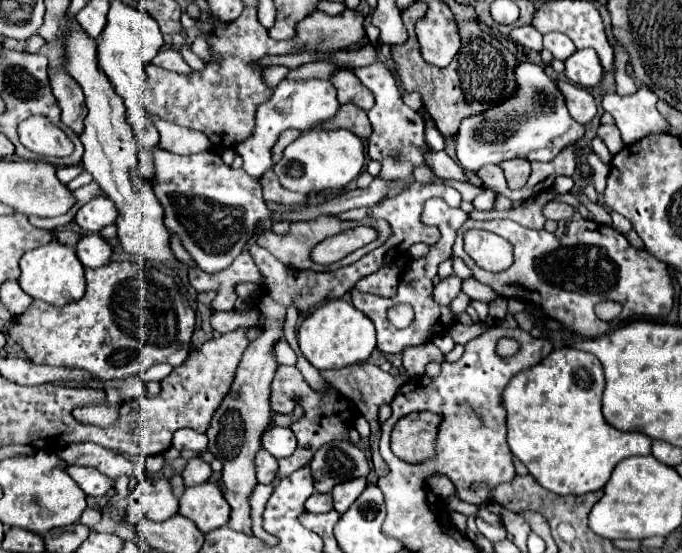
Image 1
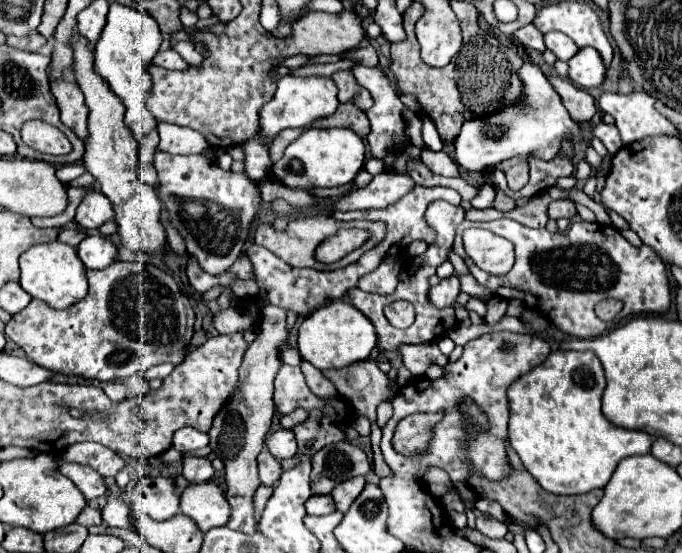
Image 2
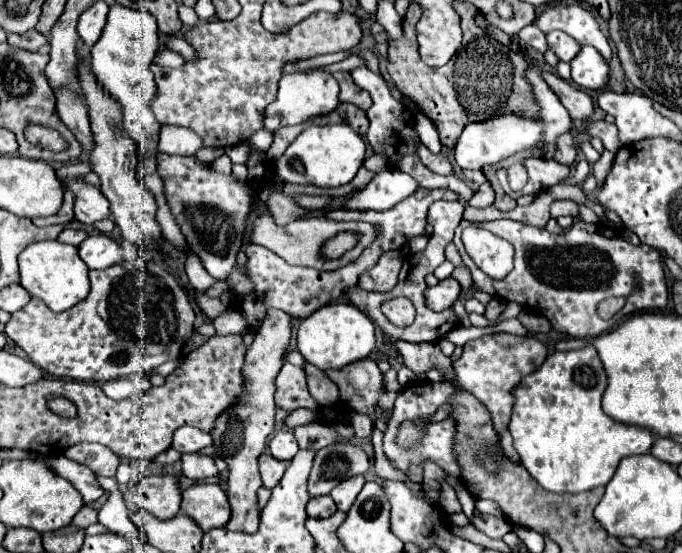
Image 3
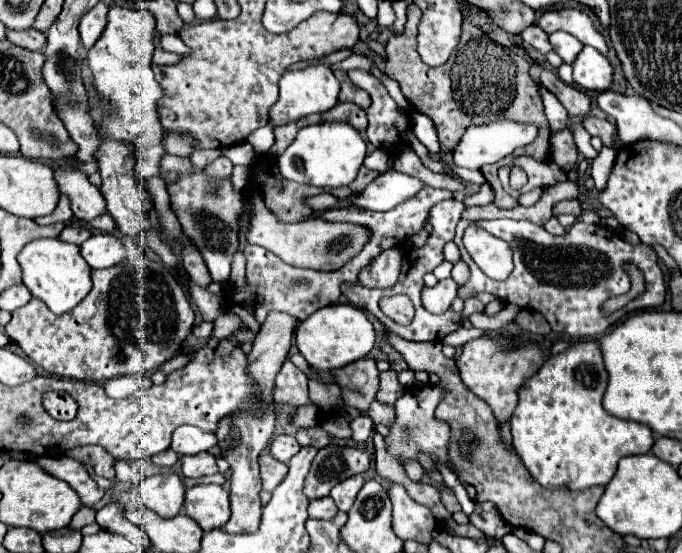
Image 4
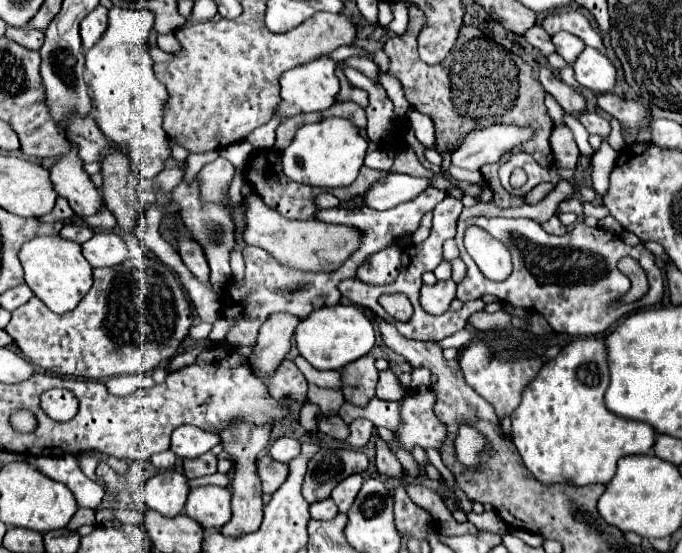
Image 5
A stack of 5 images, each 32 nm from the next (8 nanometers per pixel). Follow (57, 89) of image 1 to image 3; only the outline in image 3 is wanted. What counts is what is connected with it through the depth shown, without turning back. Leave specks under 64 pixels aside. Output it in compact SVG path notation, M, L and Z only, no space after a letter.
M62 88L60 92L56 92L56 110L58 110L60 120L66 124L66 128L82 144L80 160L88 162L88 156L94 148L94 136L90 130L88 108L86 108L82 96L76 96L76 92Z

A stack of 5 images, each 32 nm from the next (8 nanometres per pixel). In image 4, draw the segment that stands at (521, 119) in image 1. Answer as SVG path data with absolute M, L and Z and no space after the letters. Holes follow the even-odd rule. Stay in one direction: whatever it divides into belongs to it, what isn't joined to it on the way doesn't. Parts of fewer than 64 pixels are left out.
M540 86L540 92L542 92L542 100L544 100L544 108L546 108L548 122L550 122L550 132L568 128L568 116L566 116L564 106L556 100L556 96L552 96L552 94L550 94L548 90L544 90L542 86ZM500 120L500 122L492 122L488 126L468 128L466 134L462 136L462 142L454 150L454 164L462 166L462 168L470 168L470 170L480 170L484 164L494 164L494 162L502 160L504 156L512 154L514 150L524 148L526 144L534 142L536 134L538 134L536 126L516 124L510 120Z

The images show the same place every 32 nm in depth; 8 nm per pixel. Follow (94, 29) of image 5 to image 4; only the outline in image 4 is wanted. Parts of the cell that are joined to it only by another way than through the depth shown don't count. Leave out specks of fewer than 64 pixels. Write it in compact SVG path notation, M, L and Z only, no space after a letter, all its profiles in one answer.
M96 4L88 14L82 16L80 20L80 38L84 48L92 48L96 44L96 40L100 38L100 34L106 28L106 14L108 14L108 6L106 4Z

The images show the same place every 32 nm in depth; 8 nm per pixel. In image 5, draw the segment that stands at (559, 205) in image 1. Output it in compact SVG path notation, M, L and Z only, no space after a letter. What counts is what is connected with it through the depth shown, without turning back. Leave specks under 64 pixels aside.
M572 196L572 198L564 200L564 202L560 202L558 210L560 212L574 212L576 216L582 216L582 200L576 198L576 196Z

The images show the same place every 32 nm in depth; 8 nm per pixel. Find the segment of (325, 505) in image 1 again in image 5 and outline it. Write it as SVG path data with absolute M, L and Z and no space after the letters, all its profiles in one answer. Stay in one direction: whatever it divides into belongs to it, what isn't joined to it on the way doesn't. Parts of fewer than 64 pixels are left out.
M326 498L326 500L314 502L310 506L310 514L312 514L314 520L332 520L338 514L338 508L336 508L332 498Z

